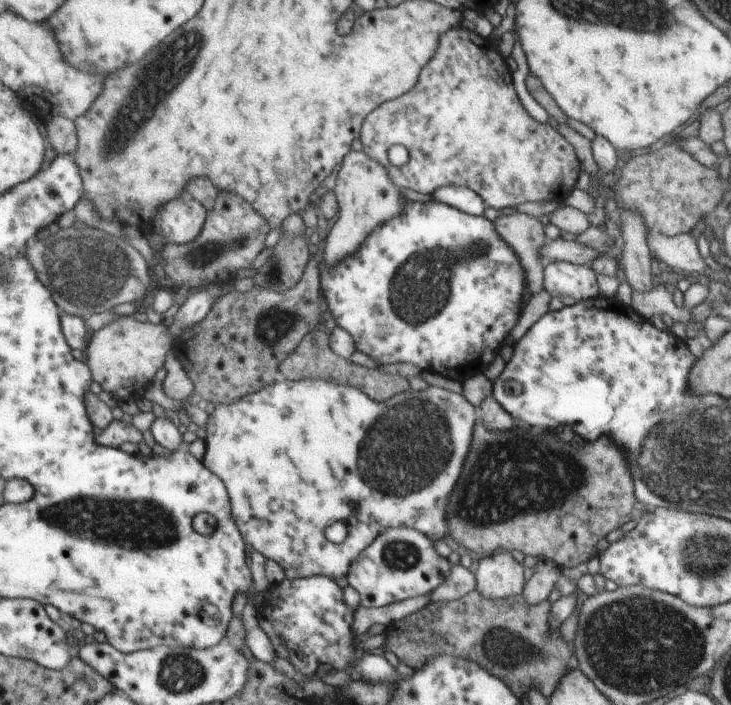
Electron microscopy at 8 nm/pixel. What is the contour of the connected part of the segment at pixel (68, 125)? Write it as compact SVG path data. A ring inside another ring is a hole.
M57 115L46 124L46 133L56 156L75 154L78 149L78 132L75 121Z

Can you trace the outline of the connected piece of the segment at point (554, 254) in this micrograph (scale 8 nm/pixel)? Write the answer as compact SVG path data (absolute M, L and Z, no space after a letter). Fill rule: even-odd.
M559 238L549 241L541 246L541 258L547 262L573 263L589 265L598 257L598 253L588 246L577 244L577 241L565 241Z

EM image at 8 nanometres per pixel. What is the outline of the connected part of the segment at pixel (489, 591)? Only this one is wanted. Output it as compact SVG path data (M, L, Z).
M503 550L478 557L473 573L474 590L489 600L519 595L526 578L521 563L514 560L509 551Z

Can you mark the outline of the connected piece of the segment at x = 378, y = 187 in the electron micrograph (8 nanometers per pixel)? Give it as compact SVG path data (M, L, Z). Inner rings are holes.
M363 151L348 152L337 170L333 182L333 194L338 206L334 224L325 236L325 245L321 263L331 268L337 266L359 250L371 232L374 232L381 224L401 216L405 210L405 204L409 200L405 199L405 192L397 184L389 180L389 173L385 172L382 164L377 164L368 154Z

